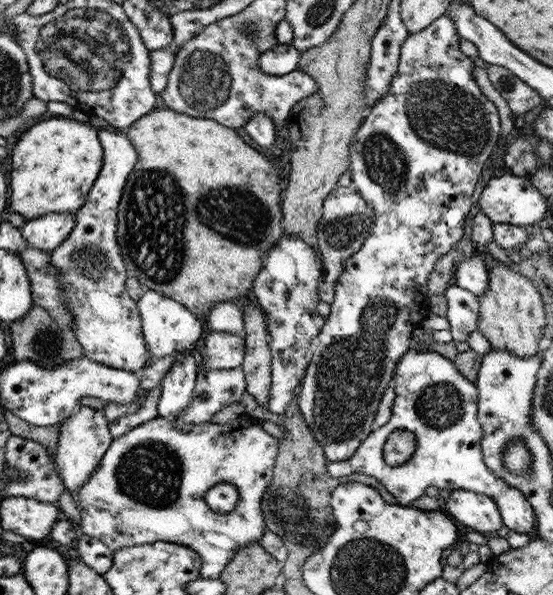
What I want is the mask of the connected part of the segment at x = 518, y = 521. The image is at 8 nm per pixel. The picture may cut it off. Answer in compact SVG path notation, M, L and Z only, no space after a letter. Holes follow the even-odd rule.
M411 346L395 364L392 388L395 390L396 396L389 421L382 427L374 428L348 460L328 462L327 473L335 479L340 478L340 476L350 476L350 474L356 474L356 472L371 476L378 480L380 484L383 484L386 490L395 496L398 504L403 507L410 506L414 500L420 498L426 492L428 486L436 486L439 489L450 488L452 491L462 489L485 494L495 500L504 526L508 526L510 530L515 530L520 534L530 534L536 518L529 500L523 492L509 487L504 479L498 478L484 462L481 449L483 430L477 417L479 394L475 383L466 380L457 370L453 361L446 359L440 353L430 349L415 349ZM394 430L413 432L417 440L417 449L411 459L396 467L388 465L382 458L382 448L386 438Z

